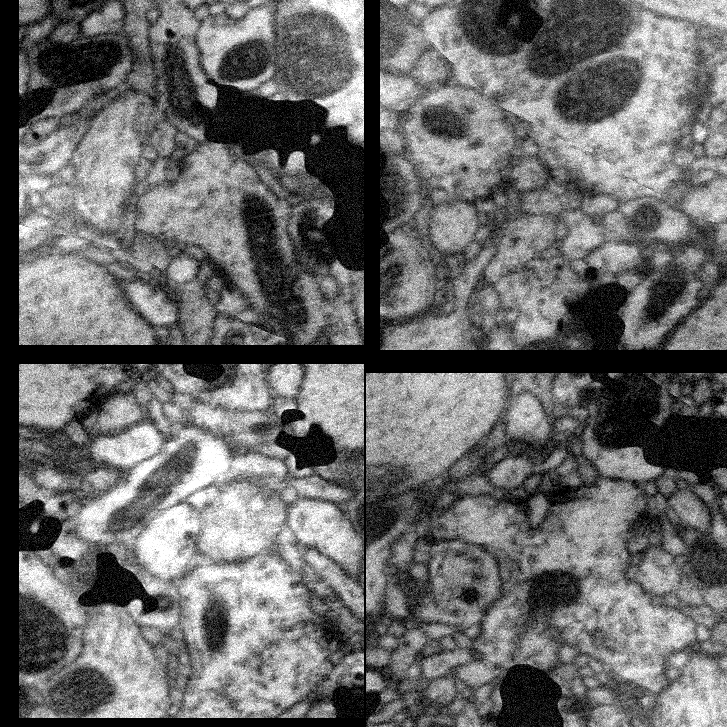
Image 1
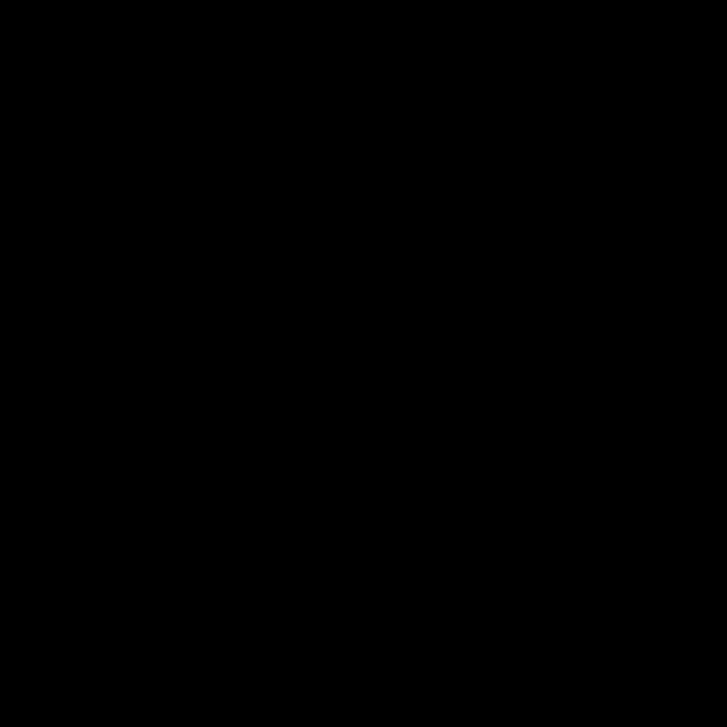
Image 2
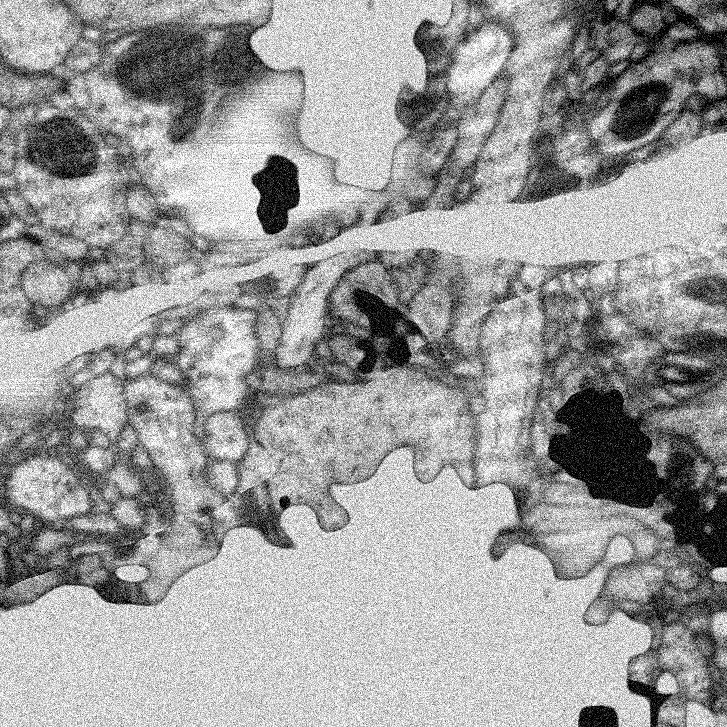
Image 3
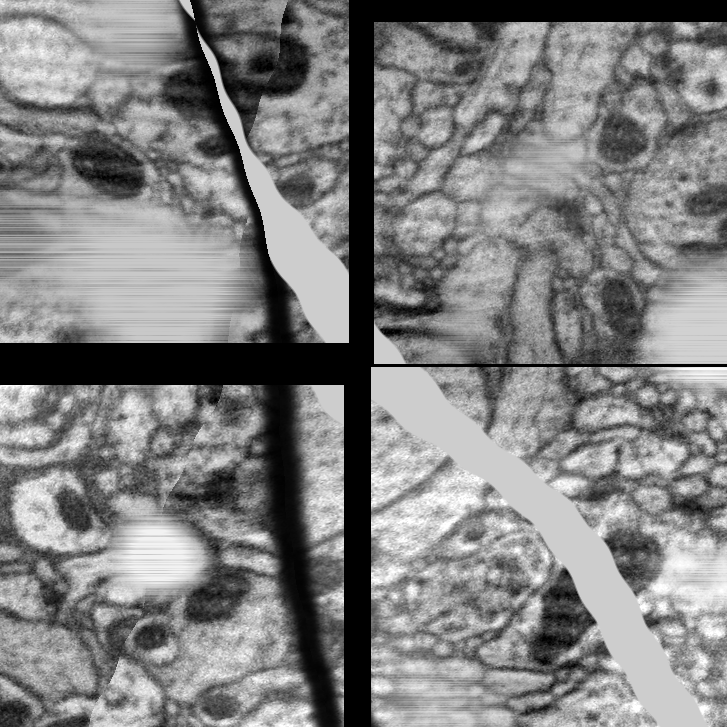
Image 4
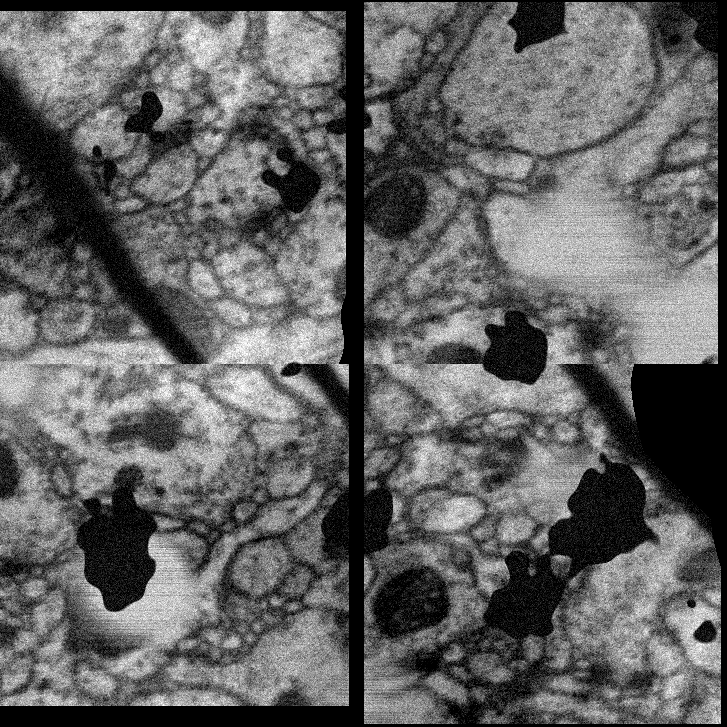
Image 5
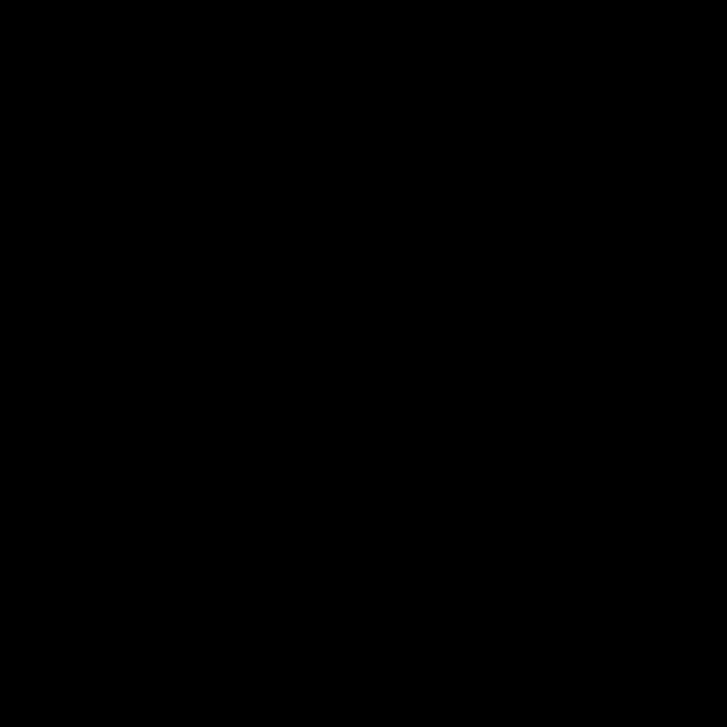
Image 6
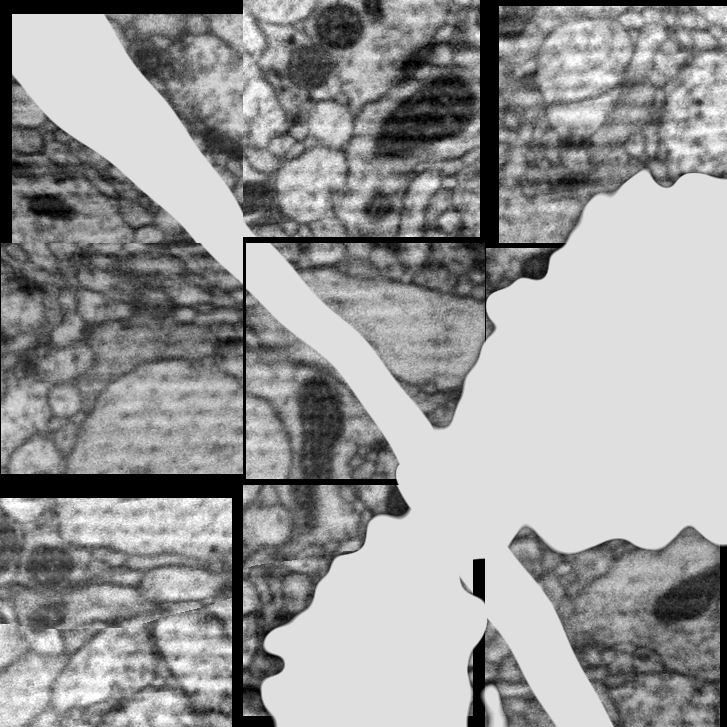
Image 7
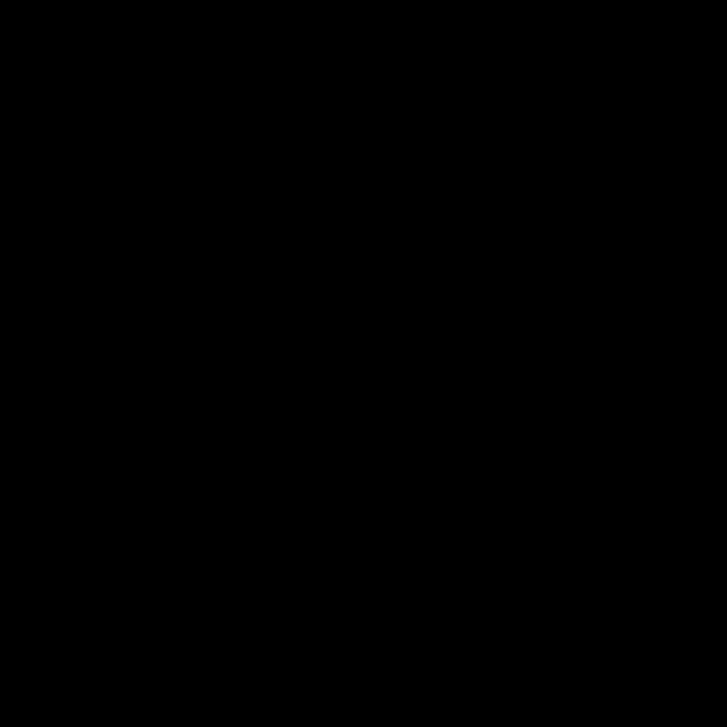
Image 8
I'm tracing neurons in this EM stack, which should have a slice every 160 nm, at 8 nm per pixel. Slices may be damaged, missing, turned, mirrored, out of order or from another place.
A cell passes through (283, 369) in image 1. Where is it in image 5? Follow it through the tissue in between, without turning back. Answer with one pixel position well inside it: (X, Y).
(95, 684)

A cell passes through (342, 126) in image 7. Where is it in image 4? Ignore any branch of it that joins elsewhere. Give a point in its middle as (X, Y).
(437, 124)

